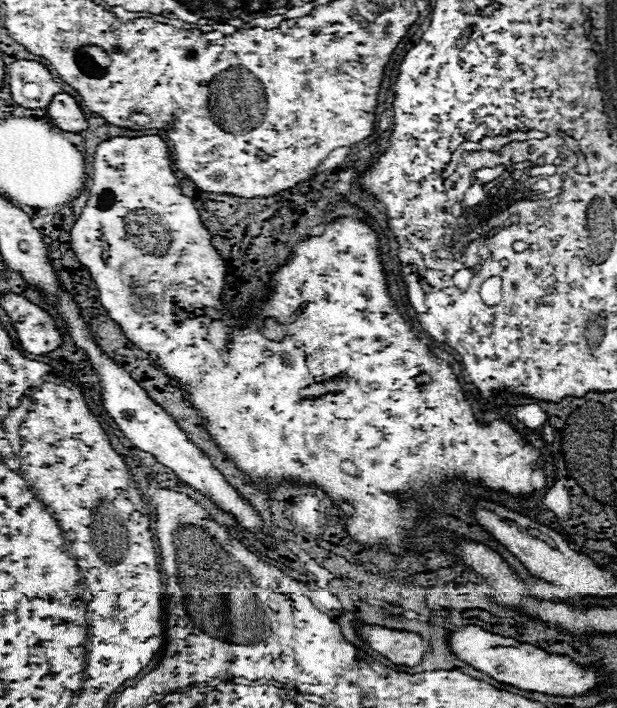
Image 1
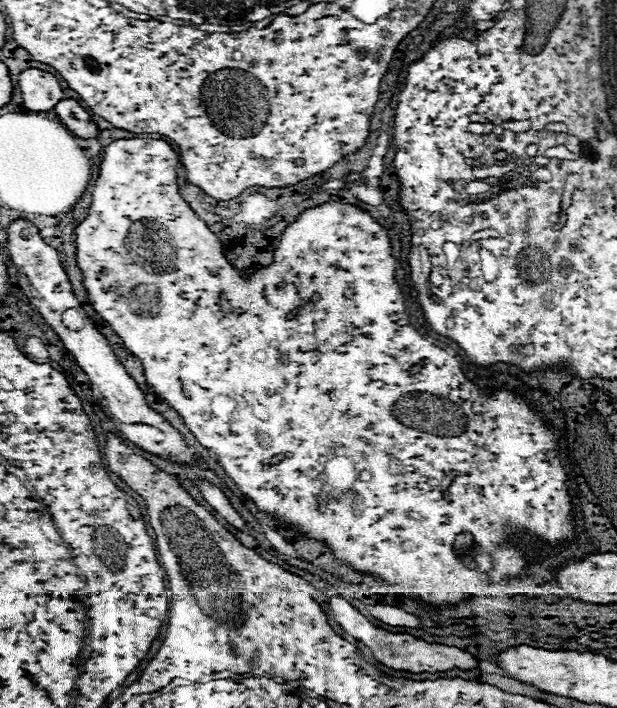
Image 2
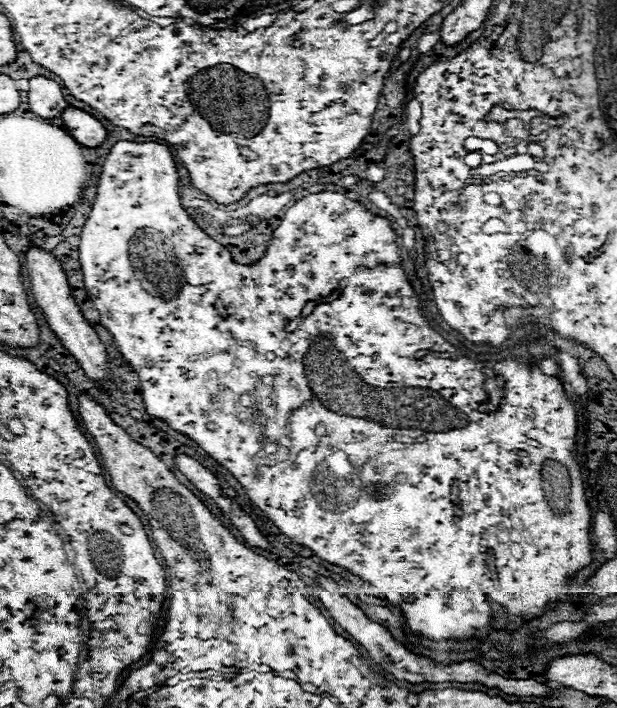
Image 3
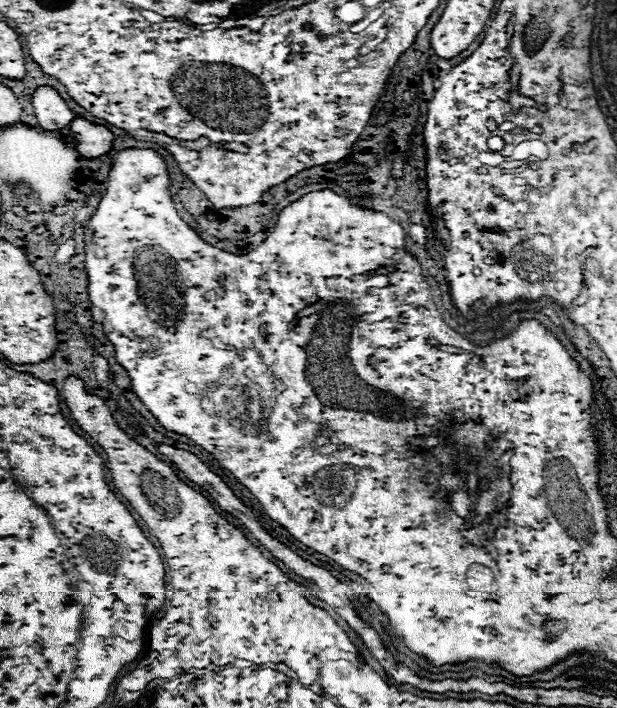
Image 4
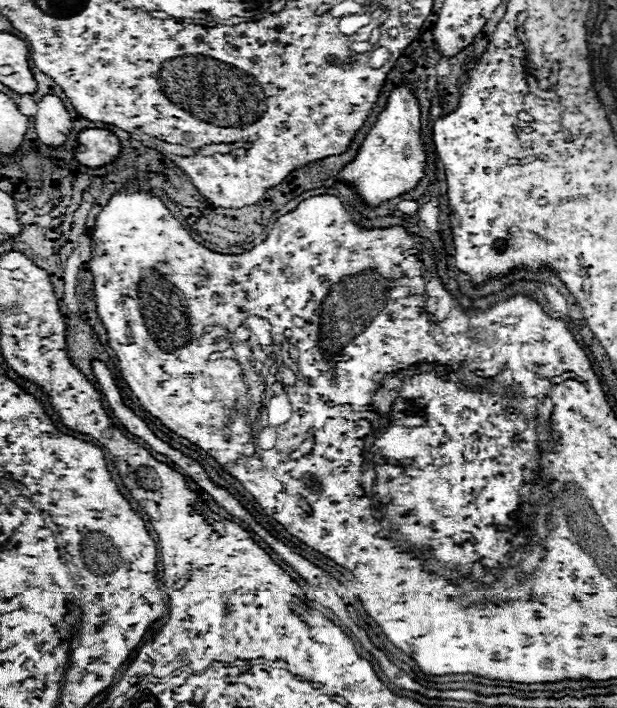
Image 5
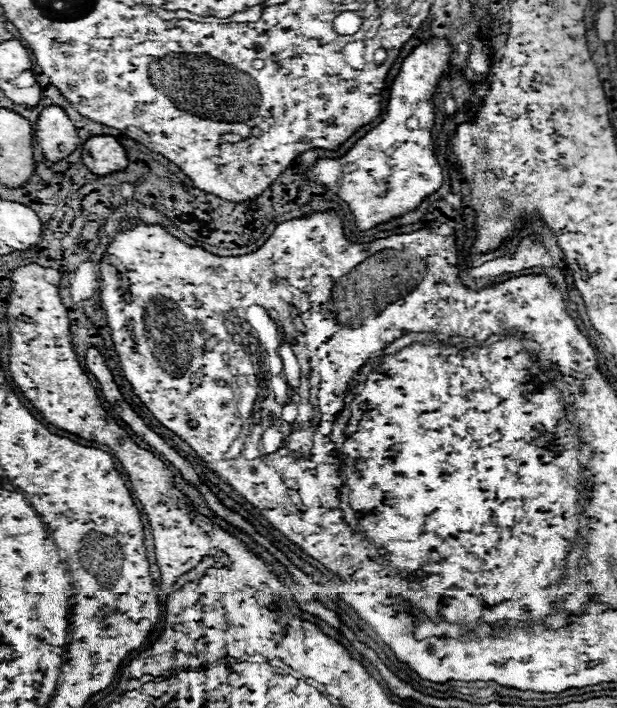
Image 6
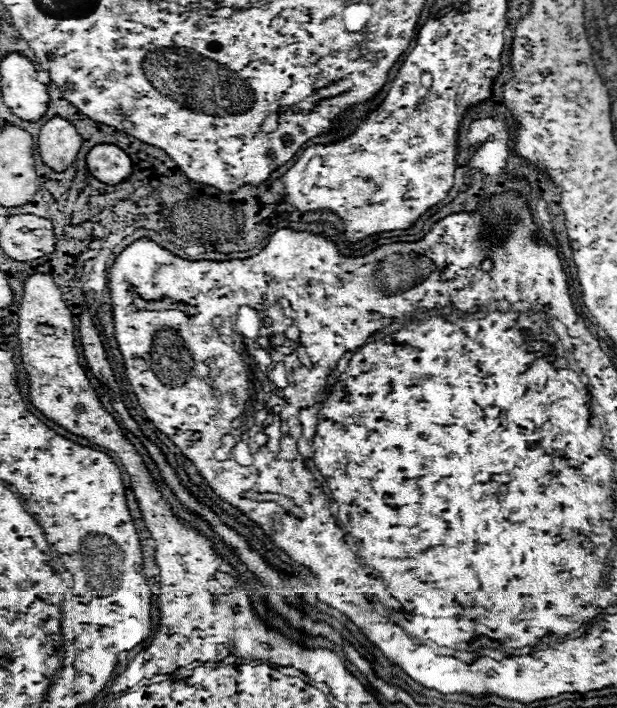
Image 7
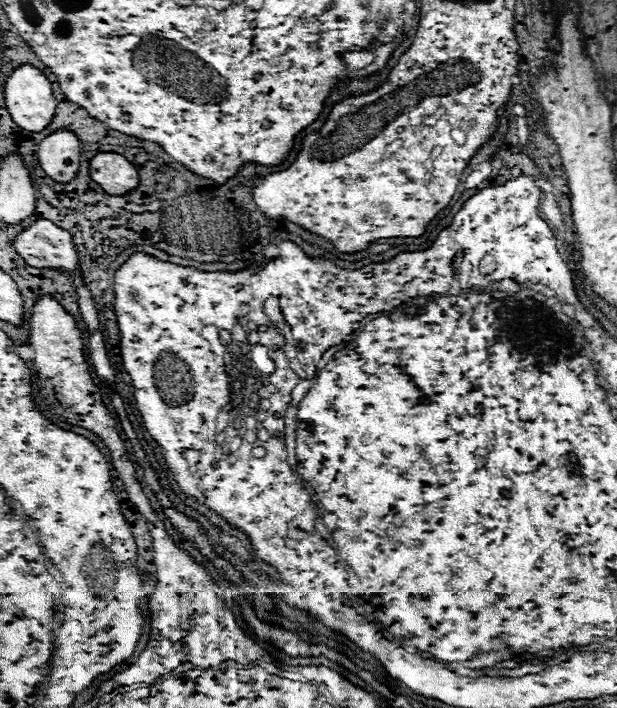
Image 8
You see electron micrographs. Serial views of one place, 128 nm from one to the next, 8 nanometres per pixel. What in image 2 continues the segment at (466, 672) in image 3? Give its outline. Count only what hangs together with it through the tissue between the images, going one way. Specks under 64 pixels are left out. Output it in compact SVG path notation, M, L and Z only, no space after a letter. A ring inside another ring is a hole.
M332 598L330 602L332 606L332 616L336 622L342 622L344 630L354 636L356 640L364 642L374 658L378 662L382 662L384 666L388 668L394 668L394 670L404 670L404 672L412 672L412 674L418 674L418 672L446 672L446 670L452 670L452 668L460 668L460 670L470 670L470 668L476 668L478 662L474 660L472 654L468 652L462 652L454 646L442 646L442 644L430 644L422 638L416 638L412 634L394 634L394 632L388 632L384 628L378 628L378 626L372 626L360 612L356 612L348 602L340 600L340 598ZM342 616L342 618L340 618ZM360 616L360 618L356 618ZM352 622L352 628L346 628L348 624Z

